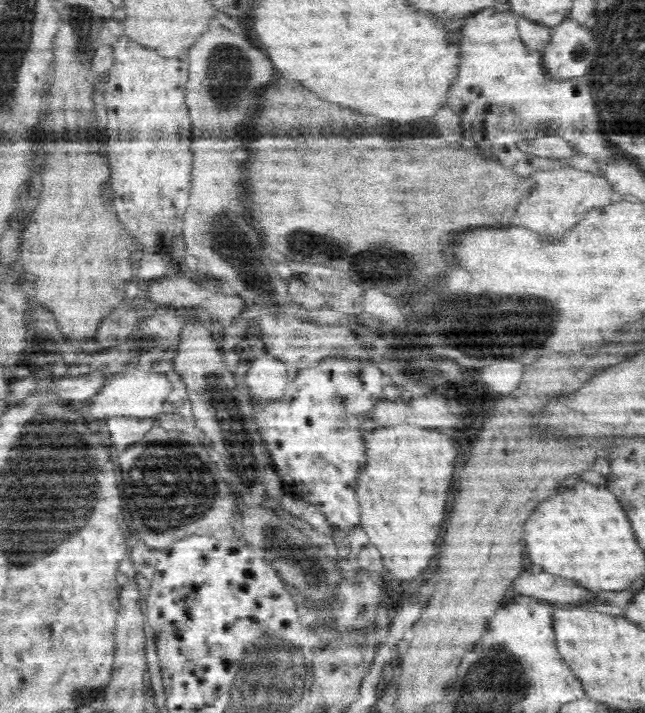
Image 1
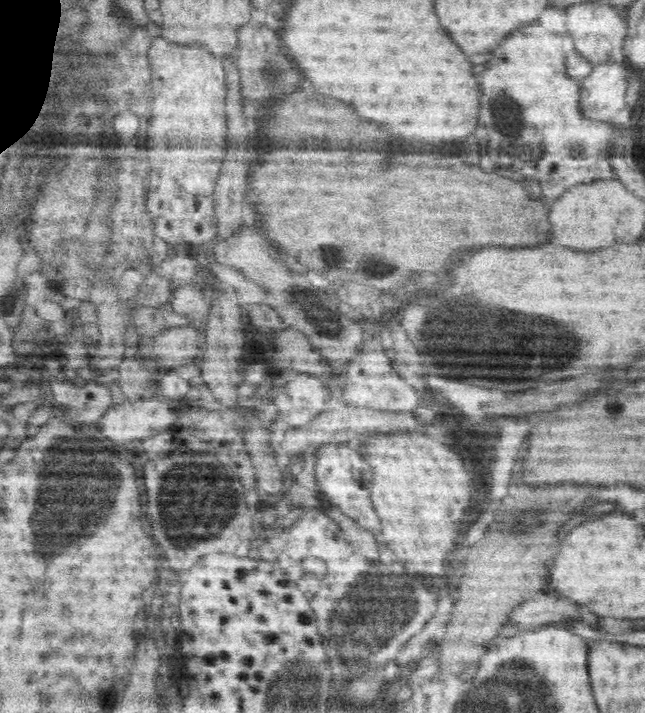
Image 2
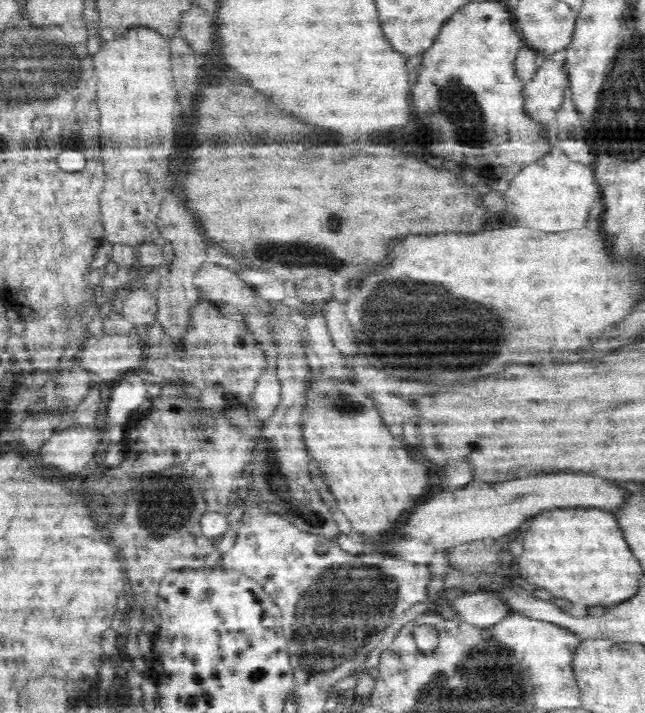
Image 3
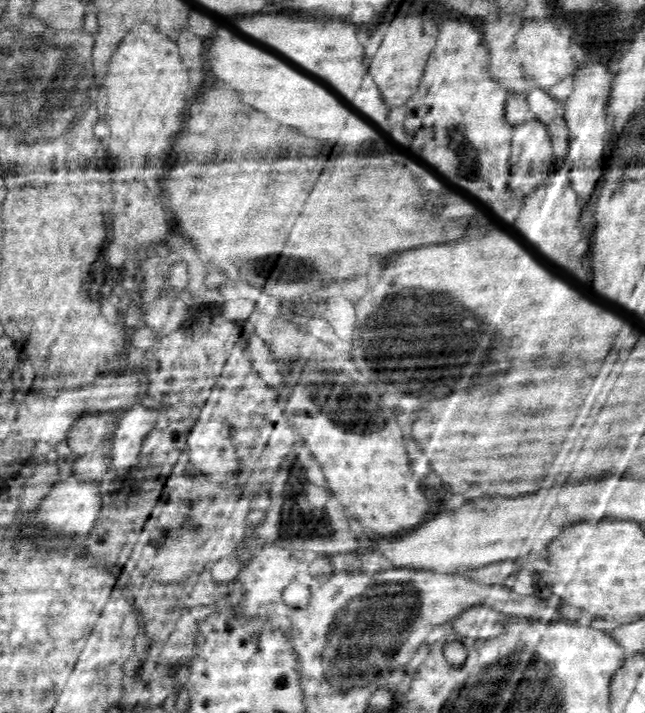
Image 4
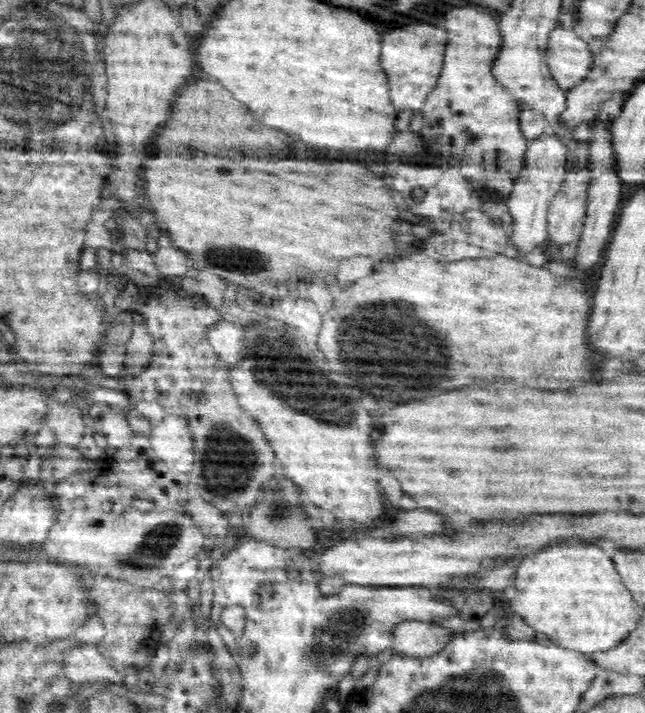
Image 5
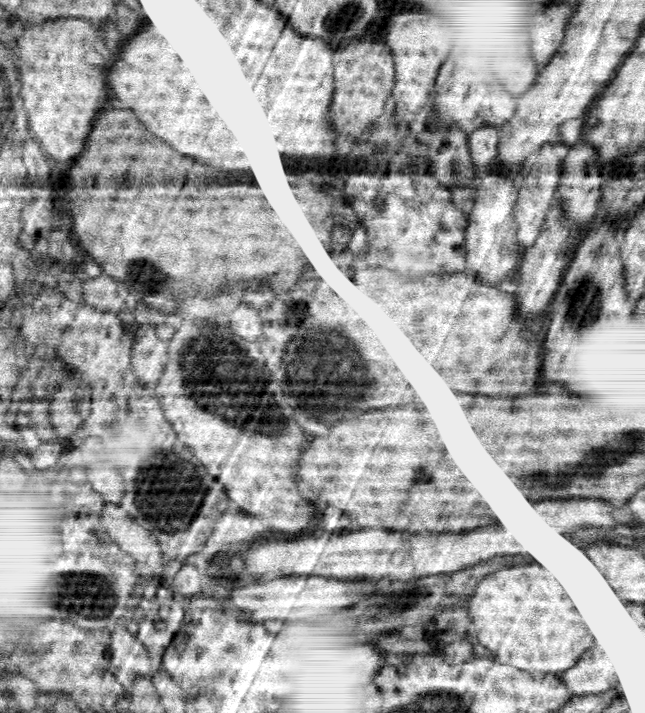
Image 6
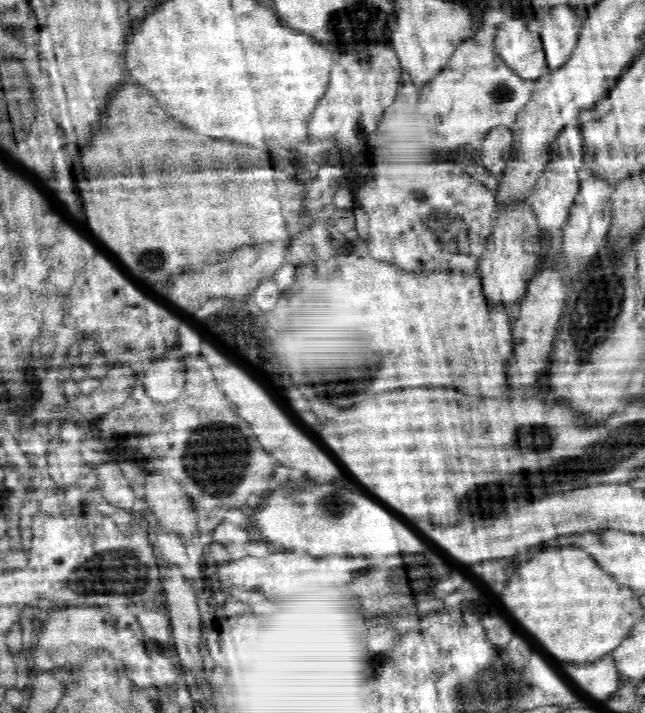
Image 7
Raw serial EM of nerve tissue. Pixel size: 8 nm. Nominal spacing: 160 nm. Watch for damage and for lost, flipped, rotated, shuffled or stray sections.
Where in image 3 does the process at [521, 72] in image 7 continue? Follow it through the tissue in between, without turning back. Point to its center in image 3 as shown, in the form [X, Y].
[546, 23]

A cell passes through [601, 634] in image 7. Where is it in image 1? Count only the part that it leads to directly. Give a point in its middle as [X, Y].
[583, 533]

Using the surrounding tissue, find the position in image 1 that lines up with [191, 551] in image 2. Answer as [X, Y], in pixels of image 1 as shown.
[162, 546]

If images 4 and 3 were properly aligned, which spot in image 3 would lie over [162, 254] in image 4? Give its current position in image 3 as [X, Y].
[144, 237]

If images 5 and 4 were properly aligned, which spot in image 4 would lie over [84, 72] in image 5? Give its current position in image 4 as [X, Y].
[77, 91]

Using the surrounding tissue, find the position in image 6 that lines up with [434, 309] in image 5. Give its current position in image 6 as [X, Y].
[400, 313]

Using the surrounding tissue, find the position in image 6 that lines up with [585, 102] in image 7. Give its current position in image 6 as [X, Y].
[565, 123]

